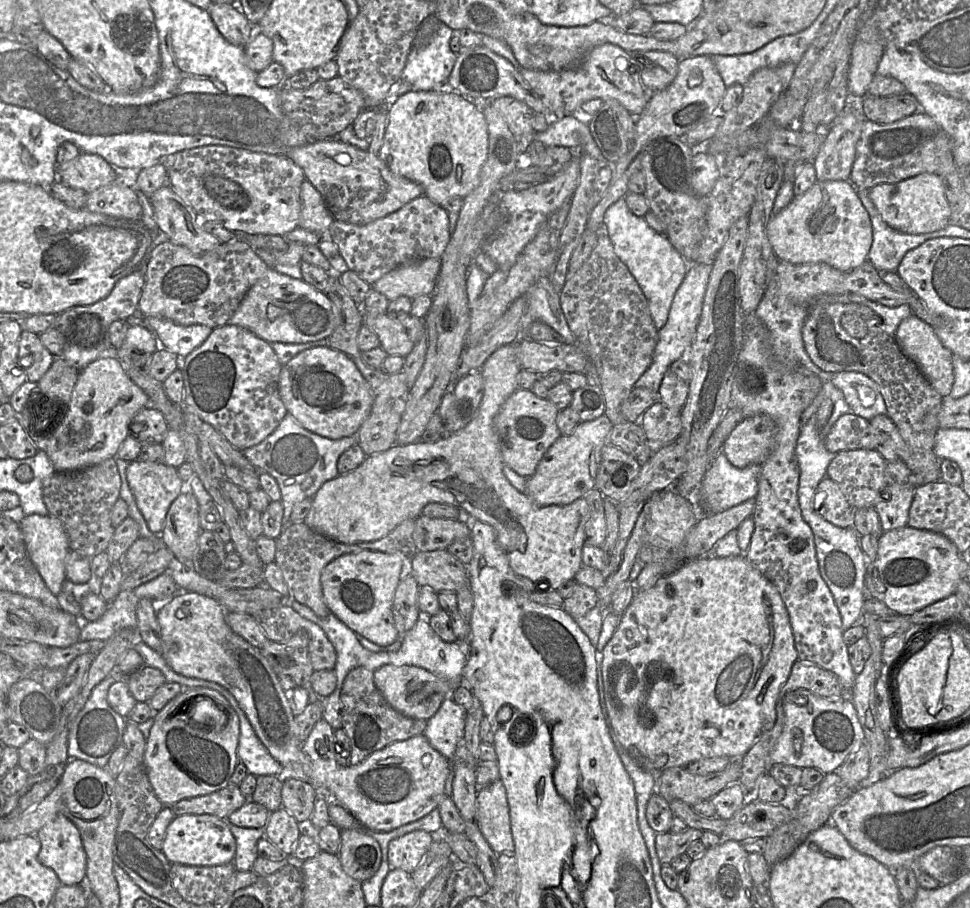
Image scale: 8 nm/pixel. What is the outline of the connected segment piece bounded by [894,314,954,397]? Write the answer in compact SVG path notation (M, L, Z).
M914 314L905 318L895 332L901 351L920 369L931 386L942 396L948 396L954 383L953 353L943 346L934 328Z

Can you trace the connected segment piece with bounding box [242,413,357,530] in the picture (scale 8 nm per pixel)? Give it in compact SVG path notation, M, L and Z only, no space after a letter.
M289 413L278 427L258 445L242 451L259 470L269 473L278 483L283 505L283 530L290 523L295 504L305 498L313 498L323 483L339 475L337 462L340 455L357 444L356 436L337 440L328 439L304 429Z

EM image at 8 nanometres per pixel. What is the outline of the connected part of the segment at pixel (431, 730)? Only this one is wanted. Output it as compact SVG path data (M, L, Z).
M448 697L427 721L423 733L430 745L450 761L458 745L464 741L466 712L452 697Z

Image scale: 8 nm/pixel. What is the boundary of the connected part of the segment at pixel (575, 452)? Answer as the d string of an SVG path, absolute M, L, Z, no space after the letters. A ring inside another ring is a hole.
M602 415L601 417L595 419L595 420L581 422L570 435L564 435L564 436L561 435L545 452L544 456L542 457L542 459L540 460L540 462L537 465L535 473L531 477L527 478L526 492L521 492L521 493L525 493L526 495L528 495L528 497L537 506L540 506L540 507L545 507L545 506L549 506L549 505L559 505L559 506L568 505L568 504L571 504L572 502L574 502L575 500L584 497L584 495L587 492L589 492L590 490L595 488L595 480L597 477L597 471L598 471L598 468L599 468L599 465L601 462L601 449L606 444L605 443L606 437L612 430L612 427L613 427L613 424L608 419L608 417L606 415Z

